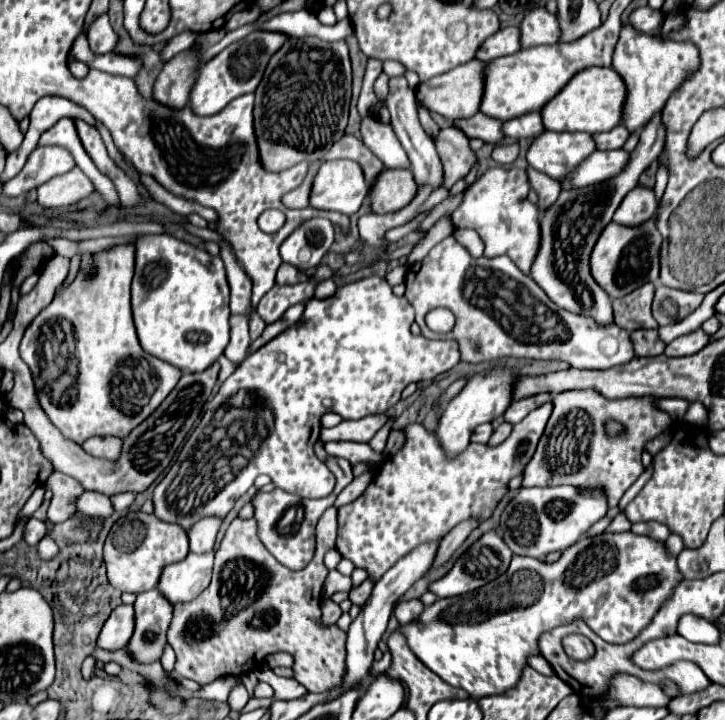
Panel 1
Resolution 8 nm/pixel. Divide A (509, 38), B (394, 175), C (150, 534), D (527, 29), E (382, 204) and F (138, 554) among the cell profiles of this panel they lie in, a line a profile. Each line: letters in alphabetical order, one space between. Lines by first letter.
A
B E
C F
D

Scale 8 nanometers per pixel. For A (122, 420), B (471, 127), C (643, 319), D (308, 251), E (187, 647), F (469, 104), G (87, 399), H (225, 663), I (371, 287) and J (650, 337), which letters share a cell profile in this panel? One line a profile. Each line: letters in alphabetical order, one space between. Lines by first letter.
A G
B
C
D
E H
F
I
J

